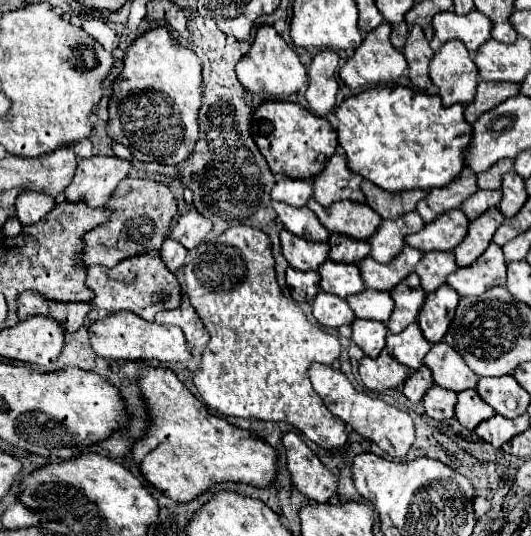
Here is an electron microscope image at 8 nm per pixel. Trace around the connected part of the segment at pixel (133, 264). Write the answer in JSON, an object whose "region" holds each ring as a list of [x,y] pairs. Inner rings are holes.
{"region":[[[144,252],[140,256],[132,256],[128,260],[122,260],[114,268],[104,266],[92,266],[88,268],[86,286],[94,290],[92,304],[106,312],[118,312],[118,310],[130,310],[138,314],[140,318],[152,322],[154,314],[160,310],[174,310],[180,306],[182,290],[172,272],[168,272],[160,252]]]}

